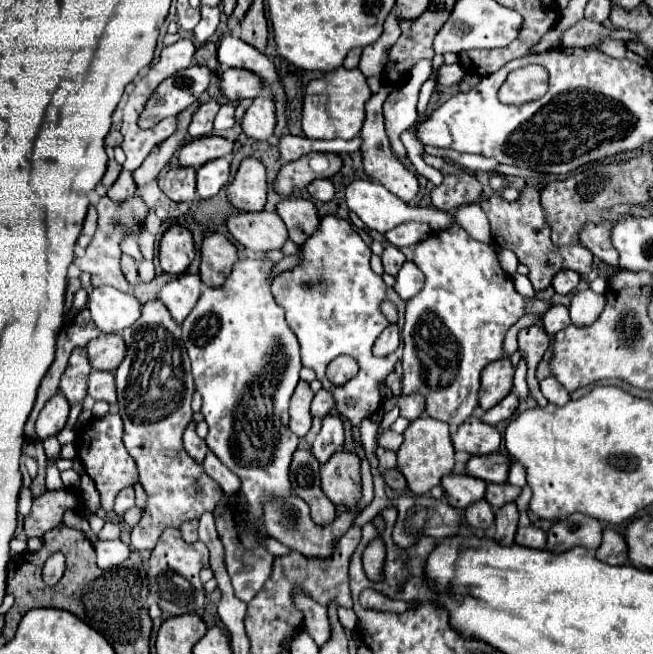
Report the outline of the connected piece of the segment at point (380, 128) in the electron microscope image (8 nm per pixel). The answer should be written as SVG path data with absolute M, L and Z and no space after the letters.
M385 84L385 86L381 86L381 90L379 90L377 94L373 94L373 96L369 98L369 102L365 104L365 124L363 124L363 128L361 128L361 140L363 140L363 144L361 144L359 152L361 152L361 156L363 156L363 168L365 168L365 172L367 172L373 180L381 182L389 192L393 192L393 194L399 196L401 200L409 202L409 200L413 200L413 198L417 196L419 184L417 184L417 176L415 176L411 170L407 170L407 168L397 160L397 156L391 152L391 146L389 146L389 138L387 138L387 132L385 132L385 126L383 126L383 110L381 110L381 106L383 106L385 98L389 96L389 92L391 92L391 88Z

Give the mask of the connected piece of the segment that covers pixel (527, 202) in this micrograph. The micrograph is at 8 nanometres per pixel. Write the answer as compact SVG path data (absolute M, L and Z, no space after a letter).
M527 186L519 200L507 202L499 196L493 195L489 200L479 202L483 212L491 224L491 236L497 240L495 244L507 250L513 250L521 264L529 268L529 280L535 290L545 290L551 284L551 278L557 270L575 270L577 274L587 274L593 270L593 254L587 248L557 248L553 246L549 234L549 226L543 216L543 208L539 204L539 188Z

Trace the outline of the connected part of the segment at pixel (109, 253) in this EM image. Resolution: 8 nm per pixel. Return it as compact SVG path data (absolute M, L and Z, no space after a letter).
M103 196L95 208L97 208L97 214L99 214L99 224L97 224L97 232L95 232L91 244L85 250L85 252L89 252L89 256L77 258L75 264L81 272L91 274L91 284L95 288L107 284L107 286L113 286L117 290L129 292L129 282L125 280L125 276L119 268L119 262L121 262L121 246L119 244L127 234L135 234L135 236L139 234L141 222L147 218L149 208L143 202L143 198L139 198L139 196L131 196L123 202L113 202L109 196Z

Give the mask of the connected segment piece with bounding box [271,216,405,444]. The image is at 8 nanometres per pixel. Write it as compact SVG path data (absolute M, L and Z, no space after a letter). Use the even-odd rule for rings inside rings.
M323 216L319 220L319 228L299 246L299 250L301 250L299 264L279 274L271 284L271 292L275 302L283 306L285 320L299 340L303 366L313 368L323 388L333 394L335 410L351 422L353 440L359 444L361 442L359 424L365 418L371 418L375 412L379 412L383 402L381 382L387 378L387 374L395 370L395 364L401 358L401 348L395 354L389 354L387 358L375 358L371 352L377 336L389 326L379 306L387 298L393 300L399 308L399 328L401 328L405 302L393 288L389 288L383 282L381 276L377 276L371 270L369 246L343 218ZM339 354L351 354L359 362L359 374L343 386L333 386L325 376L325 368ZM349 396L357 398L359 404L349 408L345 404Z

